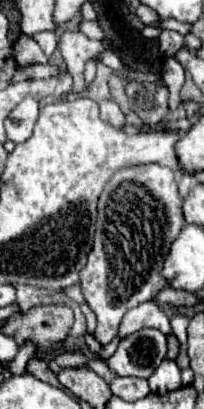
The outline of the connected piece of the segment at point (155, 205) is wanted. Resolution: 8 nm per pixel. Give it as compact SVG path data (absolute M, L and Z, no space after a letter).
M156 163L134 165L116 171L100 195L94 247L84 271L80 271L80 287L98 317L94 337L102 347L112 343L128 309L152 299L166 287L160 269L184 225L176 179L172 169Z

